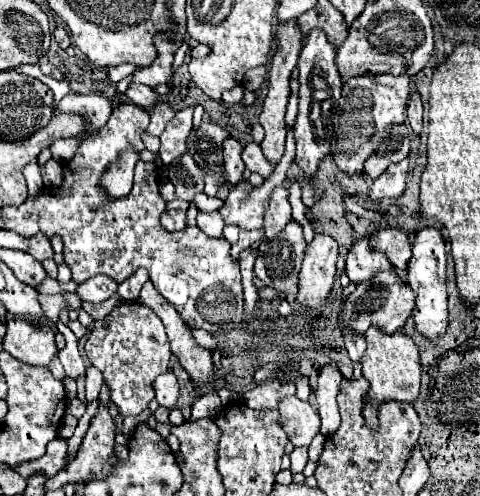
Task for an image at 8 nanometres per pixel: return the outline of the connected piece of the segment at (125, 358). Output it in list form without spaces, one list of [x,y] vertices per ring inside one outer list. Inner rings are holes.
[[[126,304],[114,308],[104,320],[94,322],[88,340],[84,344],[86,356],[96,366],[110,388],[110,398],[118,406],[120,414],[140,414],[154,400],[152,382],[156,376],[168,372],[170,342],[164,324],[150,308],[140,304]]]

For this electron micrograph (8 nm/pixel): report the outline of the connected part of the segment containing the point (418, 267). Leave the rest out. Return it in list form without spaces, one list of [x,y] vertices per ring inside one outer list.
[[[424,228],[414,236],[414,248],[412,258],[408,262],[408,286],[416,294],[416,306],[414,306],[414,322],[416,330],[430,338],[432,342],[438,342],[438,338],[444,336],[448,328],[448,292],[446,292],[446,248],[444,238],[436,228]]]

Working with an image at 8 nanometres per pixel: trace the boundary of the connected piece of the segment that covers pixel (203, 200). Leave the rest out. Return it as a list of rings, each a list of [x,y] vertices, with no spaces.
[[[202,192],[202,194],[196,196],[194,204],[200,208],[200,212],[216,212],[216,210],[220,208],[222,200],[220,200],[220,198],[210,198],[210,196],[206,196],[206,194]]]

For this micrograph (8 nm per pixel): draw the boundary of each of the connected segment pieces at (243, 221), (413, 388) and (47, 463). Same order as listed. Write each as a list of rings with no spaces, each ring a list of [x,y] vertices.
[[[286,127],[285,152],[275,167],[273,174],[262,186],[252,186],[248,180],[242,180],[232,186],[220,214],[226,224],[238,224],[244,230],[262,228],[264,212],[268,208],[268,200],[274,188],[278,188],[286,178],[286,168],[295,159],[296,148],[293,129]]]
[[[370,328],[364,334],[366,342],[368,342],[368,350],[362,356],[360,364],[362,364],[362,376],[368,380],[370,388],[366,392],[366,400],[364,400],[364,420],[366,426],[370,430],[376,430],[380,426],[378,422],[378,410],[382,402],[414,402],[418,398],[420,392],[420,356],[418,356],[418,348],[414,344],[414,340],[402,332],[396,334],[382,334],[378,328]]]
[[[52,440],[48,444],[48,450],[42,458],[32,460],[32,462],[24,462],[20,466],[16,466],[16,470],[28,478],[32,472],[44,472],[48,478],[52,478],[56,472],[62,470],[64,466],[64,458],[66,458],[66,442],[64,440]]]

